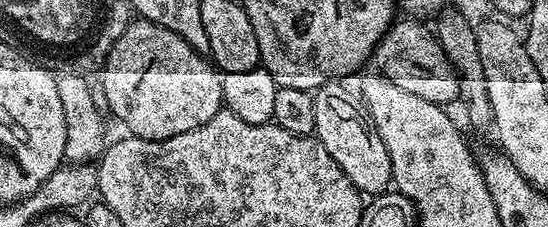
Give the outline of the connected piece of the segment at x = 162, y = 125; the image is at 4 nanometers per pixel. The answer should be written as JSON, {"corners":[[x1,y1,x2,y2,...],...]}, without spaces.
{"corners":[[132,20,131,25,113,43,107,56,107,64,101,70,103,76,103,97,111,113,124,125,133,137,160,141,173,135,185,135,193,127,201,127,213,119,224,108,221,83,223,73,204,54,198,53,181,35,169,31,152,21]]}

